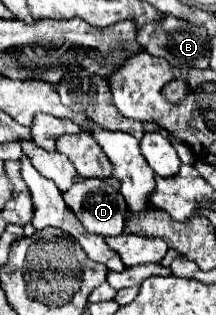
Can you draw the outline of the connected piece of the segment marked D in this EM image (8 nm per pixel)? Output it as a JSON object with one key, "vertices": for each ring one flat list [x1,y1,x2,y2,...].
{"vertices":[[99,180,73,184,67,192,63,192,63,200,93,234,119,236,125,228,127,204,123,196,113,192,113,188,105,188]]}

